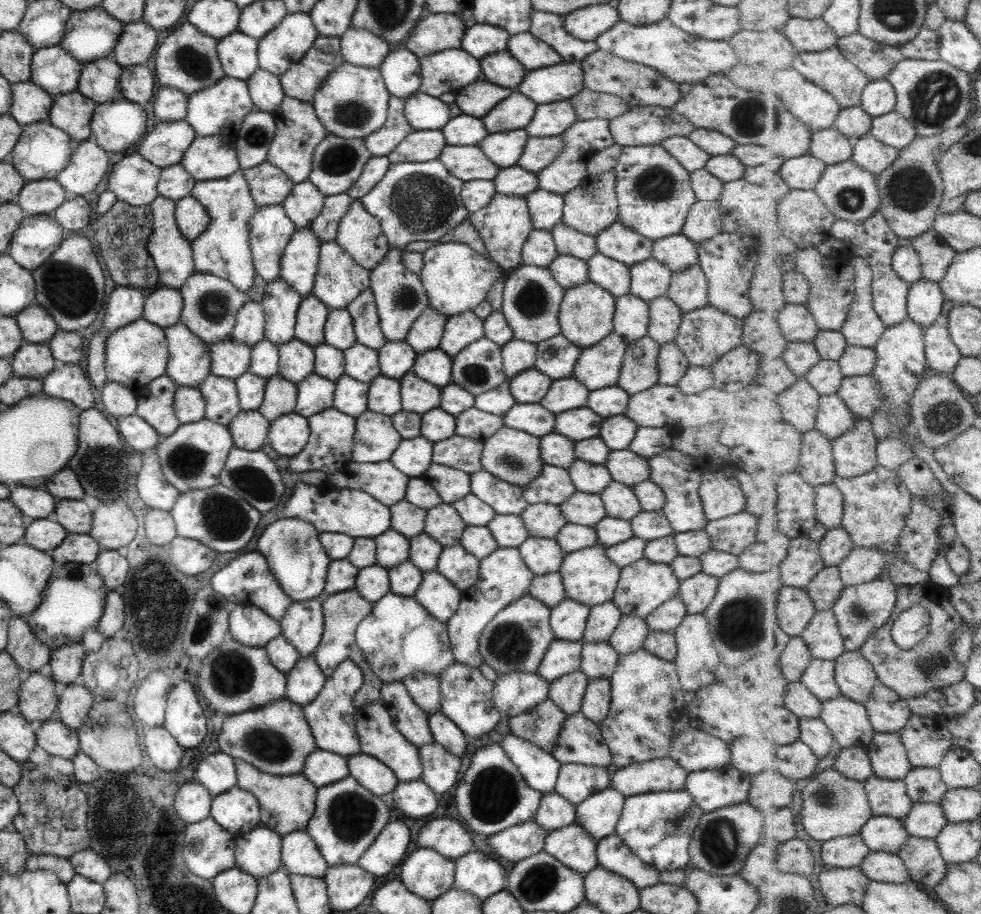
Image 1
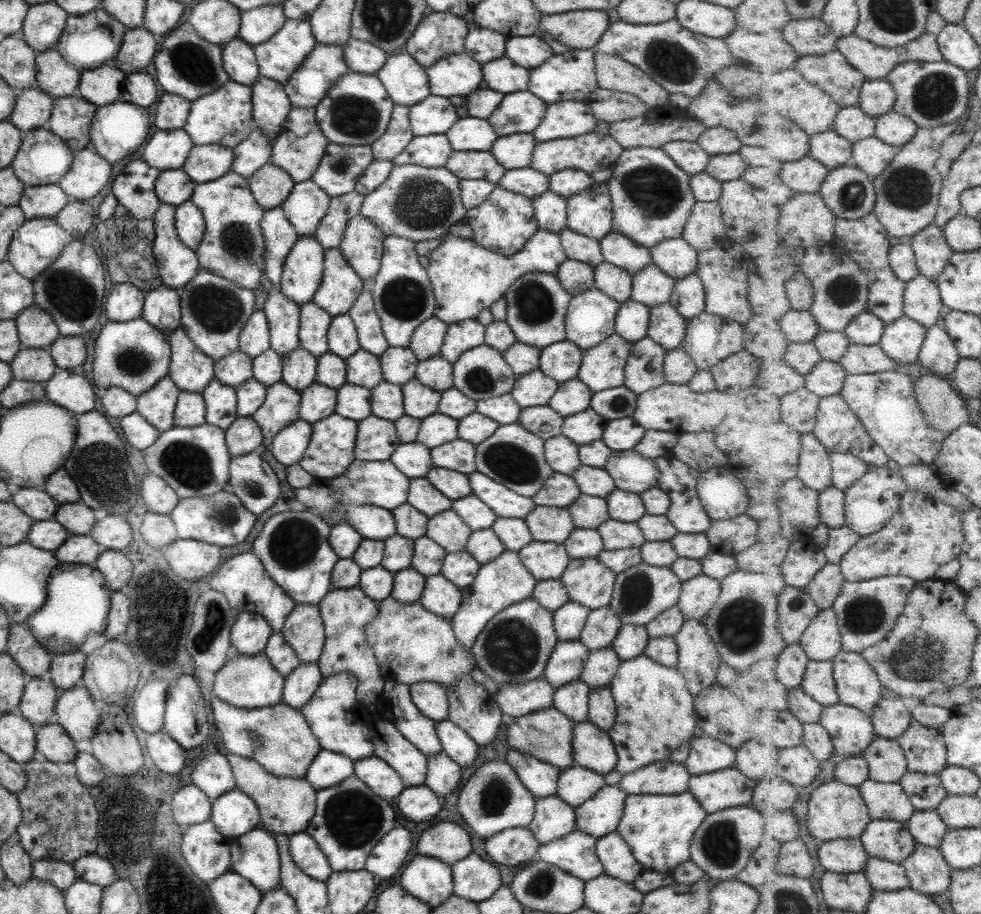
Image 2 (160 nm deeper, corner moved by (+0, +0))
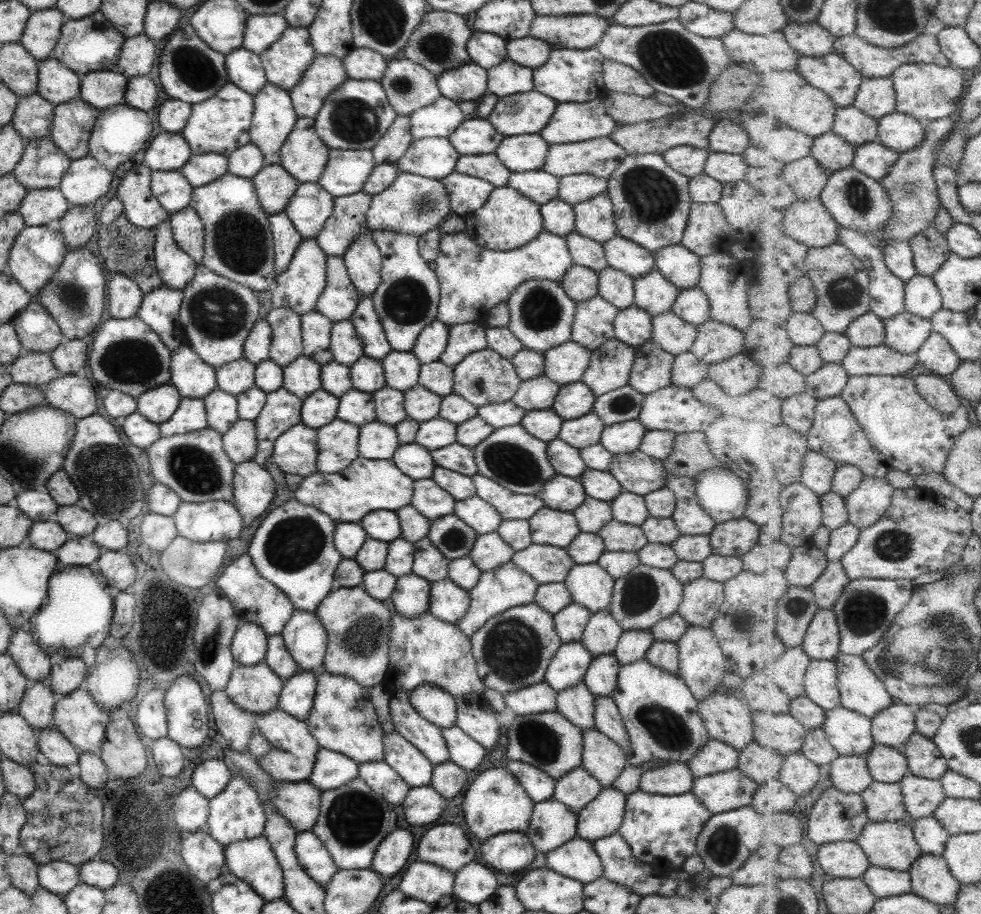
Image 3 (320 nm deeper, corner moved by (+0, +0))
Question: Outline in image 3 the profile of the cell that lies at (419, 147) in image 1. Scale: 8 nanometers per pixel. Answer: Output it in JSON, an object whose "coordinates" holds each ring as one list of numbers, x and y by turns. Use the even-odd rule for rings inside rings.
{"coordinates":[[420,138,409,143,403,156,394,165,398,172,442,179,453,173,459,156,447,138]]}

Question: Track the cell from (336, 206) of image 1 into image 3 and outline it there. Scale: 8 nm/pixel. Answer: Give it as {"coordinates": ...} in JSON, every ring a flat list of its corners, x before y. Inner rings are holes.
{"coordinates":[[362,191,333,198,331,217,314,239,327,257,342,257,359,235,367,233,365,214,370,209,371,198]]}

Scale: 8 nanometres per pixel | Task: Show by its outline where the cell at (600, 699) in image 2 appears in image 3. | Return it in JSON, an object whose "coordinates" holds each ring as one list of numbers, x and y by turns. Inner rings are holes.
{"coordinates":[[594,696,594,729,628,752,628,736,616,705,610,696]]}

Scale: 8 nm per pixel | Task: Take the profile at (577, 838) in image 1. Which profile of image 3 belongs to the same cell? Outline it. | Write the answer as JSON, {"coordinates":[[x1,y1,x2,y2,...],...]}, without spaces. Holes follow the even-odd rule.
{"coordinates":[[577,836,546,852,545,860,544,868,582,884,602,876,602,864,592,843]]}

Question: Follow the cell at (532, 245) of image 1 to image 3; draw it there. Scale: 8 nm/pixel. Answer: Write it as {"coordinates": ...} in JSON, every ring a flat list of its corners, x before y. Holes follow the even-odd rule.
{"coordinates":[[542,231,519,248,506,251,477,246,462,232,440,236,439,251,433,260,439,286,436,319,447,326,477,321,483,313,506,302,516,286,531,279,559,282,572,260,563,237]]}

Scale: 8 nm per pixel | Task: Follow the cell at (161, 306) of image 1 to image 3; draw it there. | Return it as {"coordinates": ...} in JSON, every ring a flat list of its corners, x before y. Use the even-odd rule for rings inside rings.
{"coordinates":[[161,286,143,296,136,317,159,335,161,342,170,352,187,345,183,327,178,321,182,292]]}

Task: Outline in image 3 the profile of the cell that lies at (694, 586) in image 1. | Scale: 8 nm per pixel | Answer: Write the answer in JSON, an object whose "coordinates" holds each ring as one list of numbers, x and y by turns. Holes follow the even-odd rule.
{"coordinates":[[701,576,683,584,682,601,679,603,676,613,690,626,701,626,709,629,710,623,716,617,716,612,721,606,723,597,722,583]]}

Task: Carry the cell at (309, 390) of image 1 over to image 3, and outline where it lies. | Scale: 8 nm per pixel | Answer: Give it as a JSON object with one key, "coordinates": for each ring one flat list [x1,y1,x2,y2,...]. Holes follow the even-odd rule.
{"coordinates":[[321,388,307,395,300,408,300,423,317,430,336,419,338,398]]}

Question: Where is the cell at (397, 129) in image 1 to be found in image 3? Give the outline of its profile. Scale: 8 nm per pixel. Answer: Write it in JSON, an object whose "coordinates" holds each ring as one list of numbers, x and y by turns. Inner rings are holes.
{"coordinates":[[396,116,390,127,370,150,375,165,389,163,394,165,403,156,413,140,408,116]]}

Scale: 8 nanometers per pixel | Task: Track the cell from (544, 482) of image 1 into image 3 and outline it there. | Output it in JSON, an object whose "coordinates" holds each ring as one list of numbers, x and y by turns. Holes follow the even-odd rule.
{"coordinates":[[556,474,543,483,542,489,536,496,547,508,571,513,582,505,586,494,578,479]]}

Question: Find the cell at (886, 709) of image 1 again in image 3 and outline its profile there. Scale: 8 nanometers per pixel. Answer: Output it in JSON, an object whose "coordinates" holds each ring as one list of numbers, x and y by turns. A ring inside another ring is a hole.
{"coordinates":[[895,702,873,720,874,741,904,752,906,742,915,734,916,716,909,705]]}

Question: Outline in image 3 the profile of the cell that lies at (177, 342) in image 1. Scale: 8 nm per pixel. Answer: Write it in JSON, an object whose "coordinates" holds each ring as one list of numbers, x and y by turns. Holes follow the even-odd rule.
{"coordinates":[[187,345,170,353,170,379,185,398,202,399,216,387,216,369,203,362]]}

